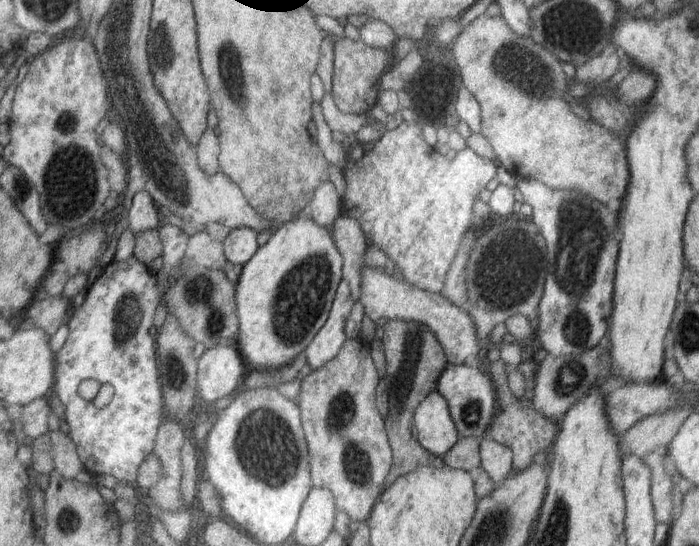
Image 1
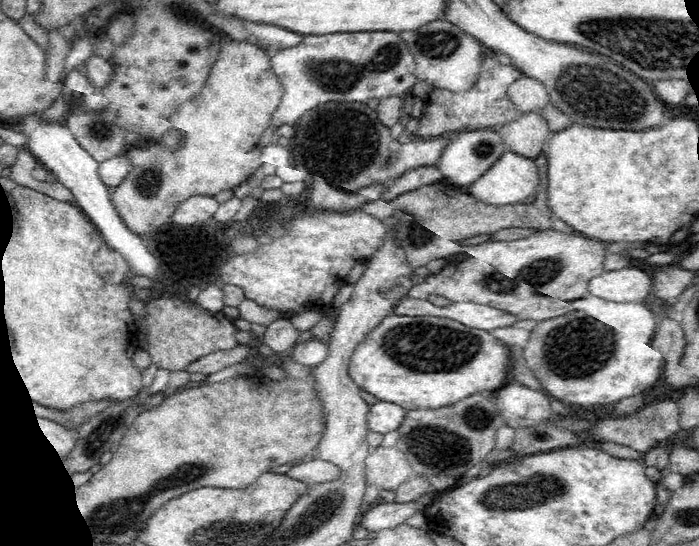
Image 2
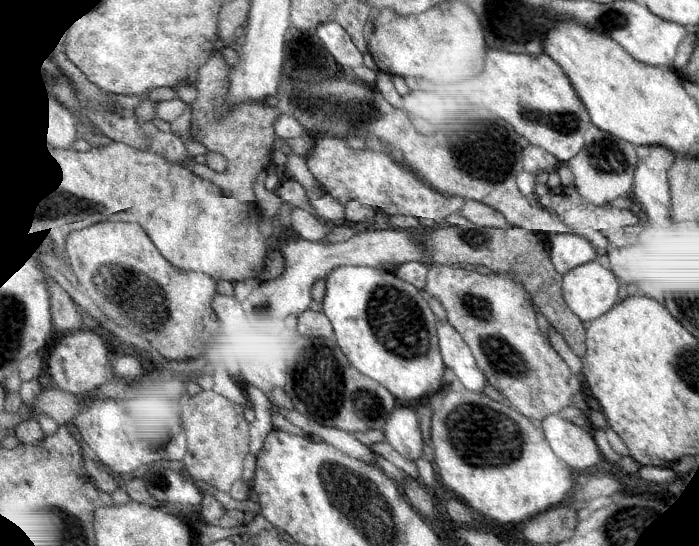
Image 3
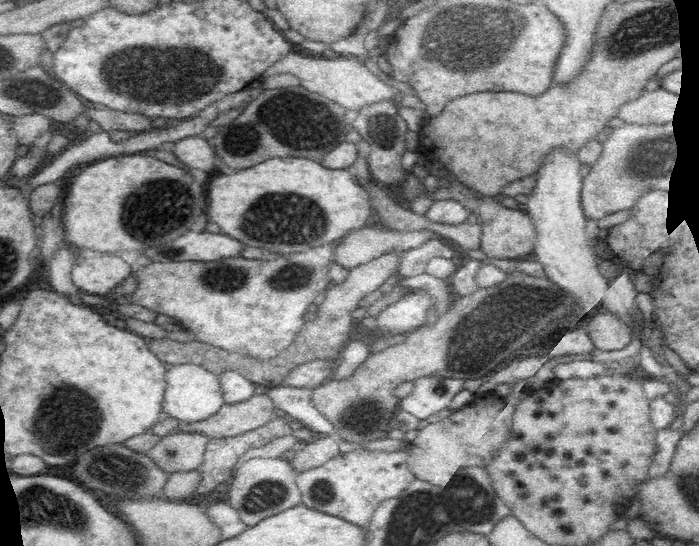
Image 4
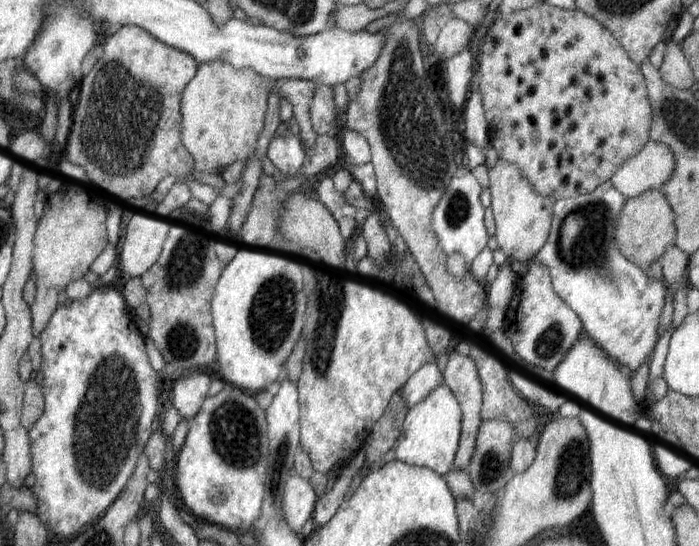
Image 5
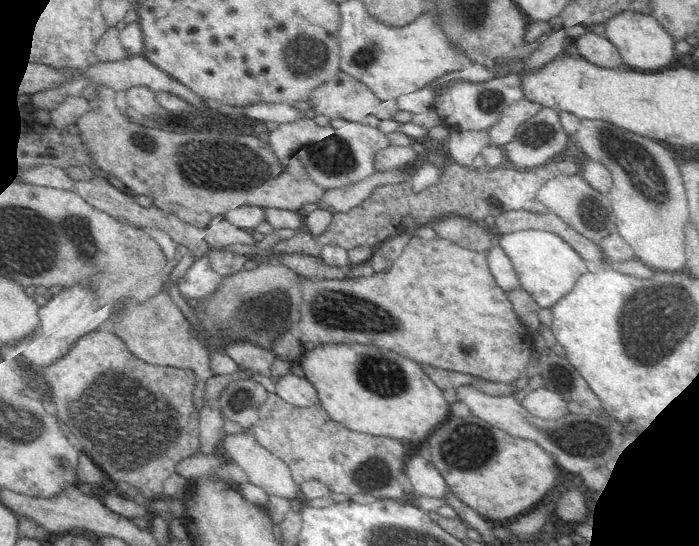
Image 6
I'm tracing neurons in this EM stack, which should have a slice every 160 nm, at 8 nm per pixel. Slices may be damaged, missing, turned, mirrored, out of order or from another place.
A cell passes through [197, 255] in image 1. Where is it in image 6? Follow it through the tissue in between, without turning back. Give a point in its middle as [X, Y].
[264, 470]

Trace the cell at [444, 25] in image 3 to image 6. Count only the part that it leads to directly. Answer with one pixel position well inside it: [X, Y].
[347, 98]

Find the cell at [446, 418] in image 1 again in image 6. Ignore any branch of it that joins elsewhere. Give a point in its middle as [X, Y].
[546, 266]

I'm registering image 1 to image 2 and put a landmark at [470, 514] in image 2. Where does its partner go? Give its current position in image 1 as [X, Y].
[111, 308]

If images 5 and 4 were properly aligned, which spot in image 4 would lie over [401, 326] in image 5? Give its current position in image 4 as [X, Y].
[275, 338]

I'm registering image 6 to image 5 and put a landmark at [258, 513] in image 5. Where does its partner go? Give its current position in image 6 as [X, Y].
[551, 444]

